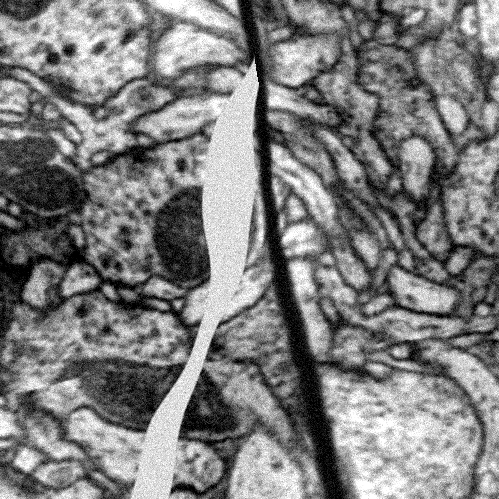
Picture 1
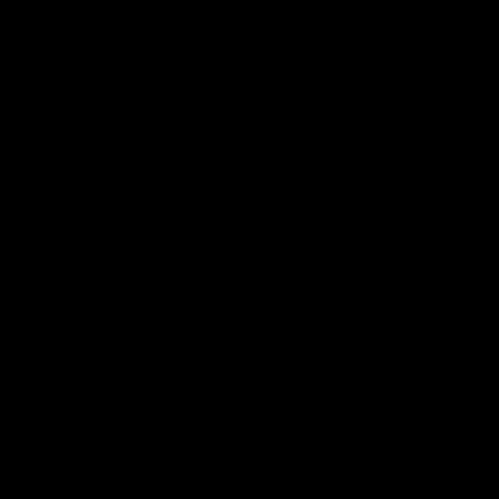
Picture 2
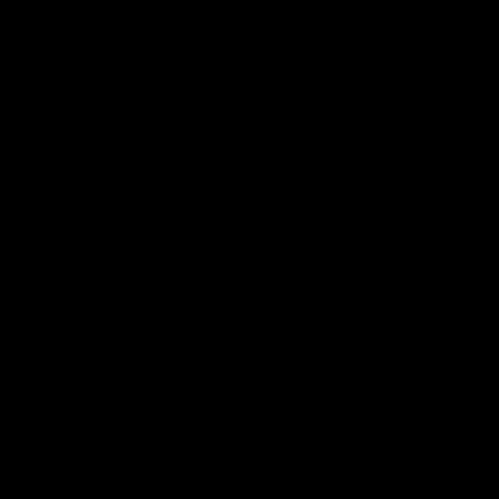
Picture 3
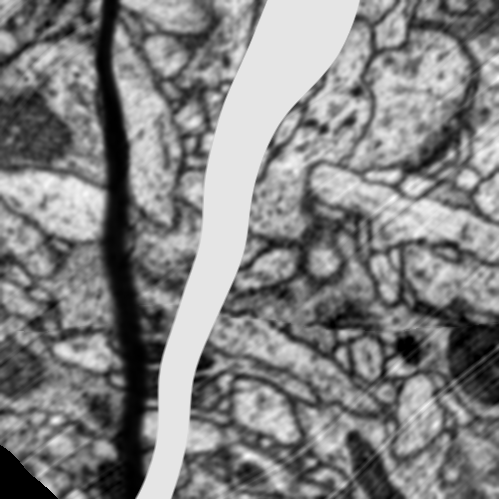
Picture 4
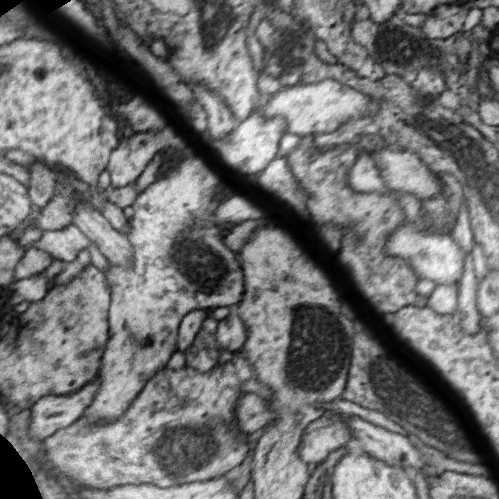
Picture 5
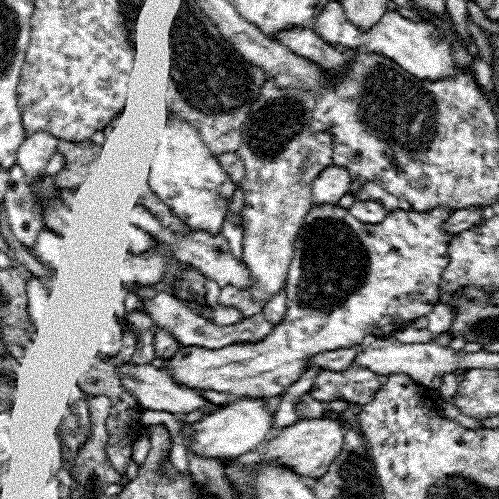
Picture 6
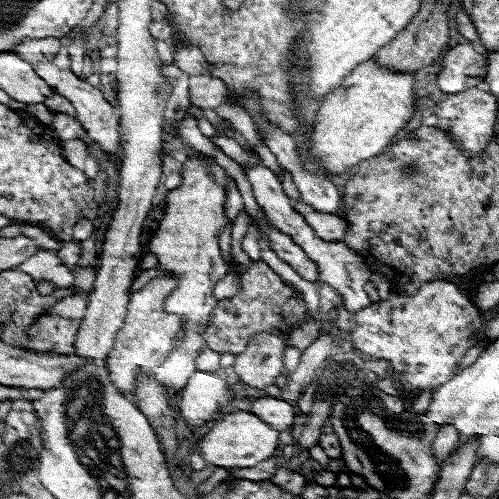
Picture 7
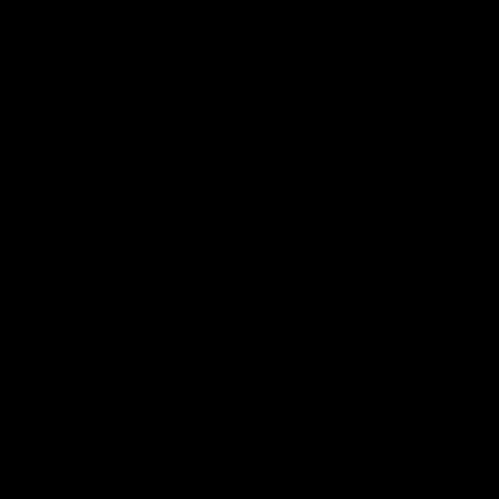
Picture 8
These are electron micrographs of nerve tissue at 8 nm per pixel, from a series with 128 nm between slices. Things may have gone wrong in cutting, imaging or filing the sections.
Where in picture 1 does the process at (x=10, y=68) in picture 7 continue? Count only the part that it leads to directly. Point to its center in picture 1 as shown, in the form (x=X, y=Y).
(x=413, y=292)

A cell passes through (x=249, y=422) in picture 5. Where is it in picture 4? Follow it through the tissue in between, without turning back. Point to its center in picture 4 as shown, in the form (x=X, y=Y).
(x=165, y=52)

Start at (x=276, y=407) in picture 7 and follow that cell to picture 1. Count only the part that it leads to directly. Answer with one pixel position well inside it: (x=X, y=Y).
(x=115, y=134)

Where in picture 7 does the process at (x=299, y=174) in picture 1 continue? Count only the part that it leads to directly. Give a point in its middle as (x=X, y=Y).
(x=208, y=358)

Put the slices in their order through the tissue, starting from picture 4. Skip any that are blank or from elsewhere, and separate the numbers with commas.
4, 5, 6, 1, 7

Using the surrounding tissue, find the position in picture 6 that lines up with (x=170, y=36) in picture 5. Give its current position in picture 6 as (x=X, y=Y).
(x=200, y=498)

